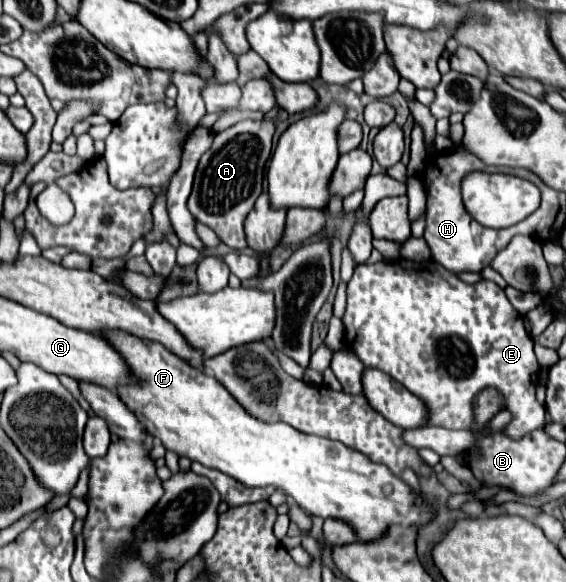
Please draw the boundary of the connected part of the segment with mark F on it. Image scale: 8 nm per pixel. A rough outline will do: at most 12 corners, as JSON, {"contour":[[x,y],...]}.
{"contour":[[102,335],[118,397],[166,449],[276,485],[360,541],[424,525],[388,467],[252,419],[164,345]]}

